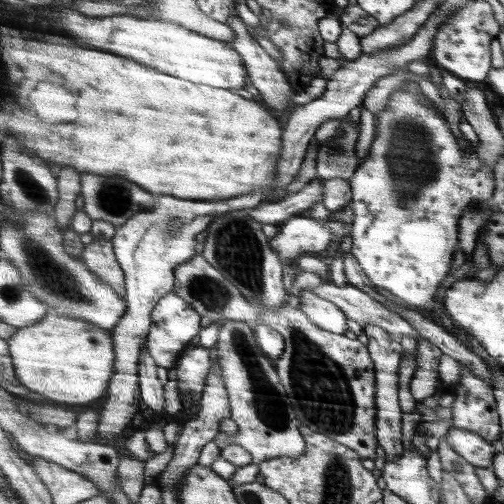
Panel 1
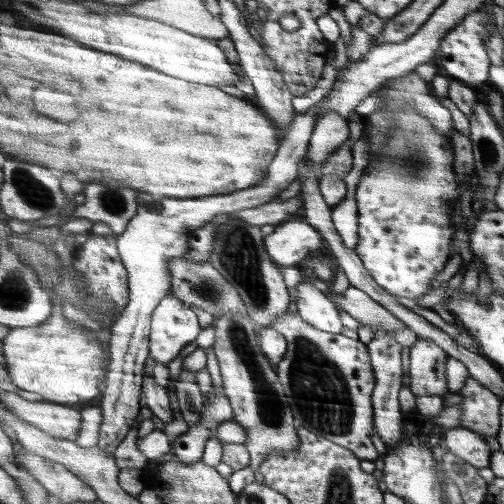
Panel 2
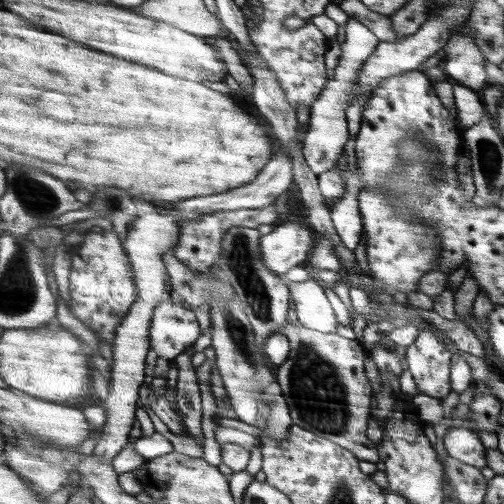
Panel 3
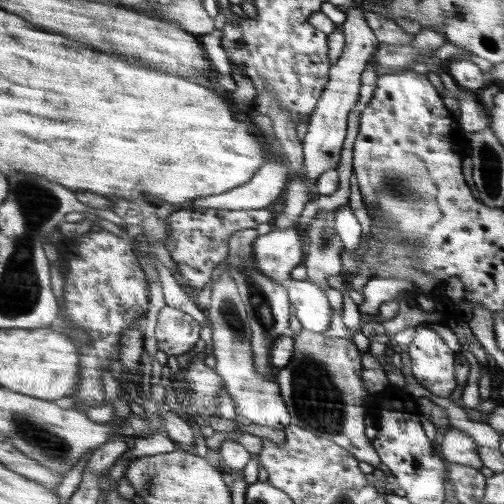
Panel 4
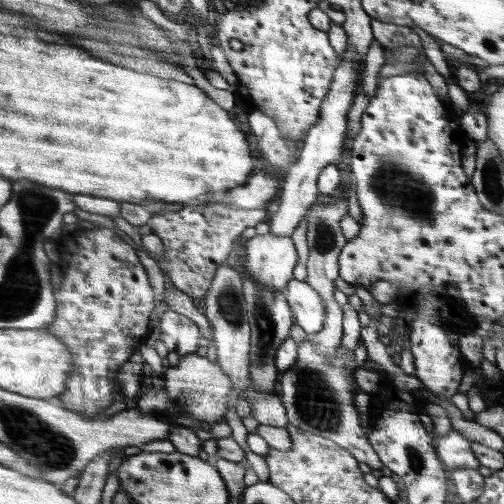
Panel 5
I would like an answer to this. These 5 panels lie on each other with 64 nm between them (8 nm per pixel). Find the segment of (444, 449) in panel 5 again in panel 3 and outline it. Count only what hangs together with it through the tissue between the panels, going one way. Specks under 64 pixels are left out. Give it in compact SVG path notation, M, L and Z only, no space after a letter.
M451 428L445 436L445 448L449 458L457 458L463 464L469 464L473 468L489 468L487 466L487 448L483 446L483 440L479 440L477 432L467 428Z

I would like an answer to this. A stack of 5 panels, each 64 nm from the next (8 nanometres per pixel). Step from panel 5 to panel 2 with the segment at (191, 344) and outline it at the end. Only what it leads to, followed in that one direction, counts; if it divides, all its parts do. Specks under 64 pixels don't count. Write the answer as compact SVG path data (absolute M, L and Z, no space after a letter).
M173 292L161 302L153 316L151 332L151 356L155 362L173 362L183 348L187 348L203 332L197 314L189 304L177 298Z

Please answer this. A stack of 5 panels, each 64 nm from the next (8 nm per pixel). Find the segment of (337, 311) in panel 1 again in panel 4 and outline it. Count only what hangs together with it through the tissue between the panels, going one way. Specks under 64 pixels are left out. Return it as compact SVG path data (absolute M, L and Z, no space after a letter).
M289 280L285 284L285 288L291 294L291 302L293 302L293 312L295 316L301 320L303 328L323 334L331 328L331 320L335 310L331 308L325 290L321 290L315 282L305 280Z

